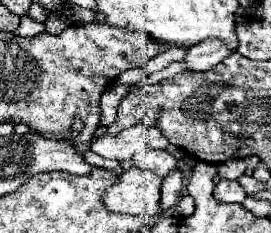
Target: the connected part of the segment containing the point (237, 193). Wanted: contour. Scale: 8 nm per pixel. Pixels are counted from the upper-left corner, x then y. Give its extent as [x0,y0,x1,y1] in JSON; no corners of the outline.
[214,179,246,203]

